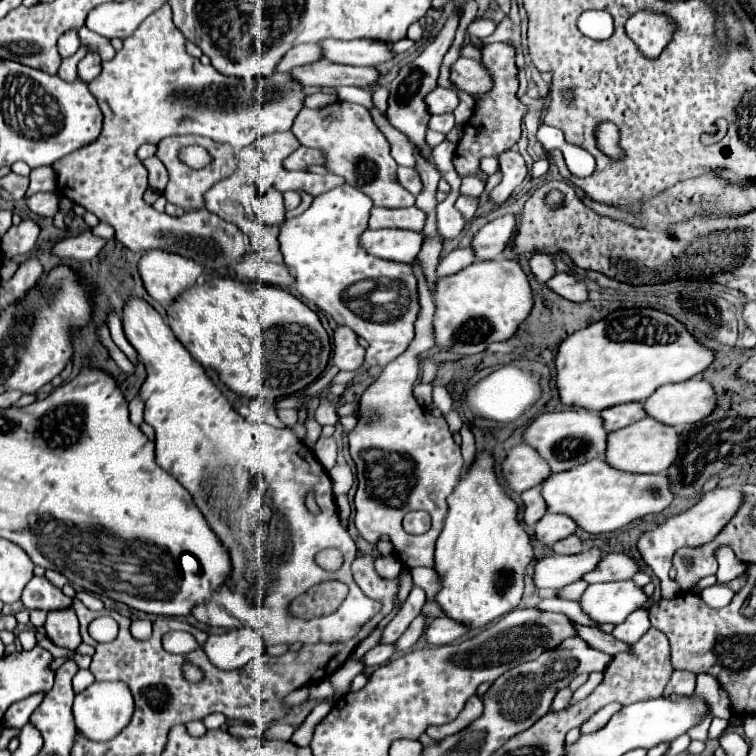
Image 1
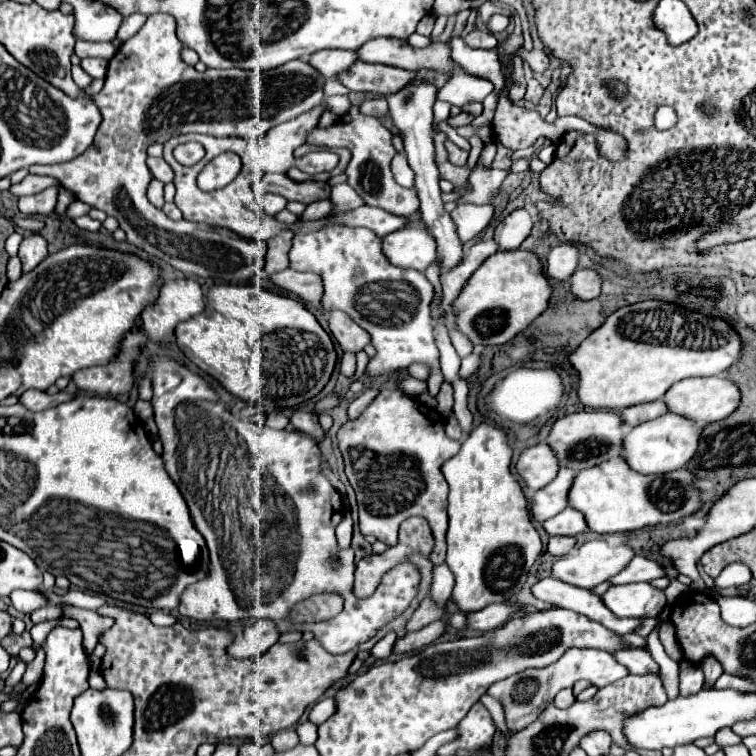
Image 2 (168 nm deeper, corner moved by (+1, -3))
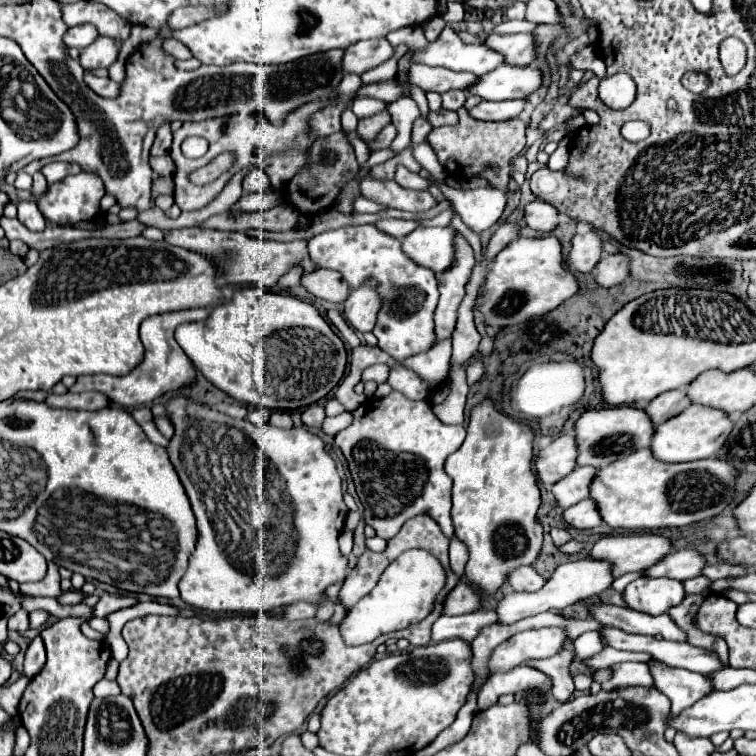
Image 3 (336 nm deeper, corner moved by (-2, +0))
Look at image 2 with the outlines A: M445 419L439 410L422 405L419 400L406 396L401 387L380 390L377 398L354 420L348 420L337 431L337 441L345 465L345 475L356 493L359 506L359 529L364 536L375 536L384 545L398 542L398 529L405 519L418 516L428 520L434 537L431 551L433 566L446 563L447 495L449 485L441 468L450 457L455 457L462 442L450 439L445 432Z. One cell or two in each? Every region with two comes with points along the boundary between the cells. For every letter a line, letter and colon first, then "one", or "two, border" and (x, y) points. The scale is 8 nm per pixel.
A: one

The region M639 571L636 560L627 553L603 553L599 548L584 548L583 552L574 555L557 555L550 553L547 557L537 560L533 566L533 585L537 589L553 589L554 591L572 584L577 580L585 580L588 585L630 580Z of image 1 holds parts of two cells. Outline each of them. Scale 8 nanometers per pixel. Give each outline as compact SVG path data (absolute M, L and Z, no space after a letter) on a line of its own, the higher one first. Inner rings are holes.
M584 548L583 552L574 555L557 555L550 553L537 560L533 566L533 585L537 589L554 591L582 579L582 575L595 570L602 558L603 550Z
M603 553L596 569L582 575L588 585L630 580L639 571L636 560L627 553Z

